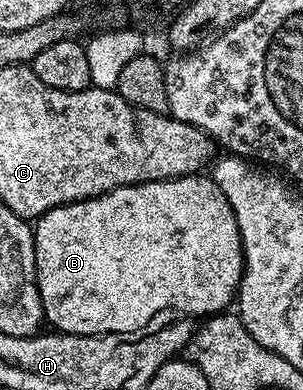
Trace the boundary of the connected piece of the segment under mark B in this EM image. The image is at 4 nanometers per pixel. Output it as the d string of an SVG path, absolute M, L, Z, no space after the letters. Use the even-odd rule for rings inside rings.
M195 173L192 175L182 175L178 179L173 181L167 181L165 179L157 179L151 183L133 183L127 187L117 187L111 191L106 191L102 195L94 195L91 199L85 200L81 203L66 203L63 207L53 207L52 210L44 212L39 215L36 222L33 224L34 243L35 243L35 281L38 284L40 301L43 303L43 313L45 315L45 322L51 323L51 328L54 328L57 332L63 335L108 335L111 331L116 333L132 333L136 329L140 329L144 325L148 325L152 321L152 317L156 313L161 311L180 311L183 315L189 315L191 317L209 317L216 315L227 310L226 307L235 302L238 294L238 286L242 280L242 268L244 266L242 262L242 238L240 237L240 229L238 228L238 222L236 217L232 213L232 205L228 205L228 197L224 197L224 193L215 185L213 178L207 177L205 174Z

